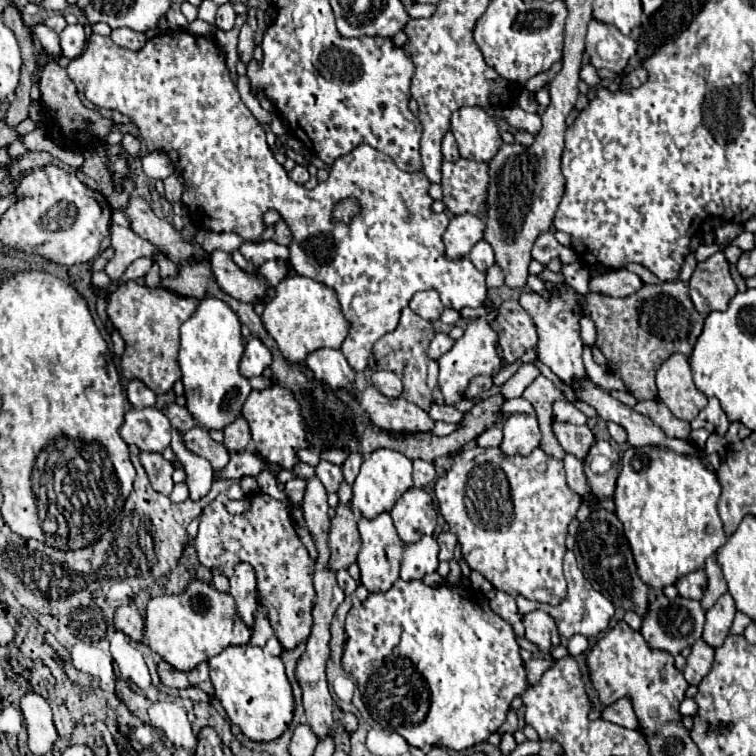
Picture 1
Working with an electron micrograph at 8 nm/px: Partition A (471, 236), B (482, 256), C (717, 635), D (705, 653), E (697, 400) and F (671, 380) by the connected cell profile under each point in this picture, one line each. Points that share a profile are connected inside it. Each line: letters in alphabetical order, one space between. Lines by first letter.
A
B
C
D
E F

